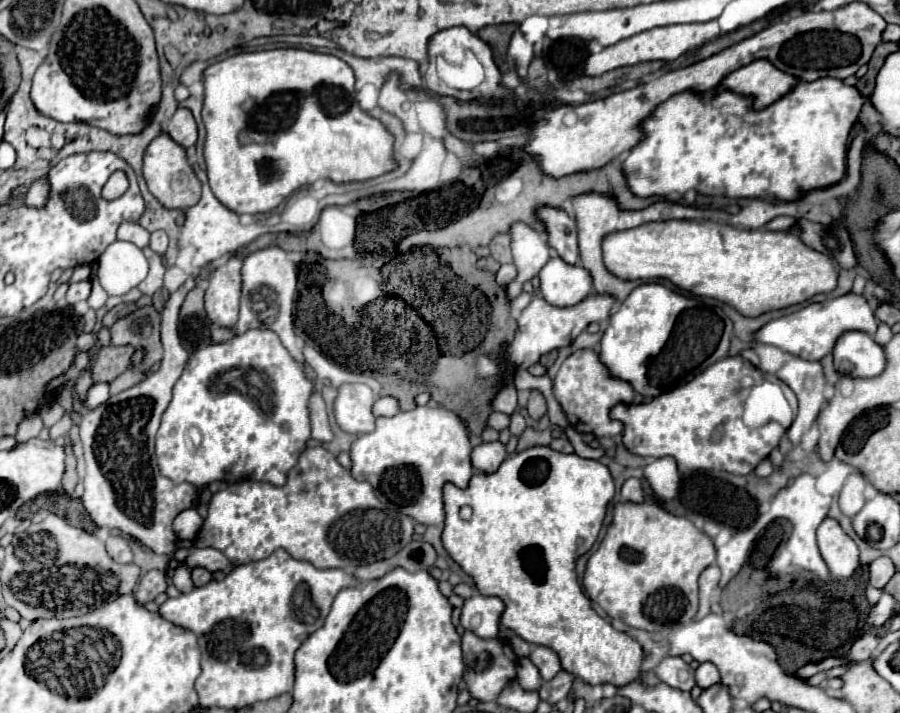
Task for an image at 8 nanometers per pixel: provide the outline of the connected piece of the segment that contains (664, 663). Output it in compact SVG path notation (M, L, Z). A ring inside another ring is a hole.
M664 657L660 661L660 665L654 669L654 673L666 685L682 689L682 691L690 691L696 685L694 683L694 671L680 657Z

